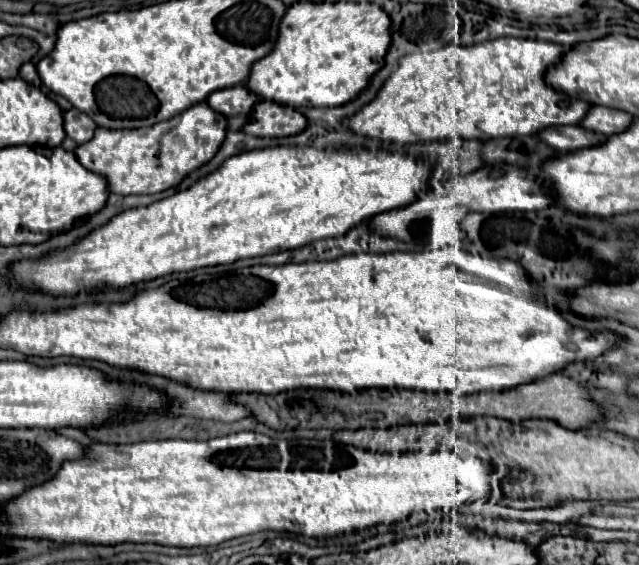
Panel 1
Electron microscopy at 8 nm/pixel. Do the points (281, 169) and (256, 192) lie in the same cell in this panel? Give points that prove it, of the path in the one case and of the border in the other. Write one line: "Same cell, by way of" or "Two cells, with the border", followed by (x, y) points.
Same cell, by way of (260, 174)

